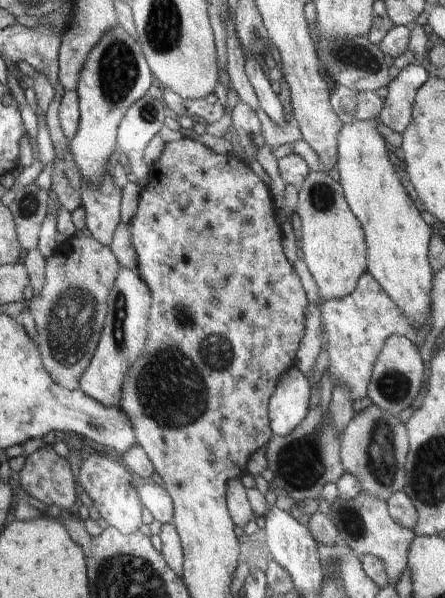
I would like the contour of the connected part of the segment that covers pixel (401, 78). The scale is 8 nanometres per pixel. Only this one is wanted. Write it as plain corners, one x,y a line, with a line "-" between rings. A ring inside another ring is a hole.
407,65
389,82
384,92
383,109
375,119
378,124
403,135
411,121
411,111
417,89
429,79
427,70
419,65

